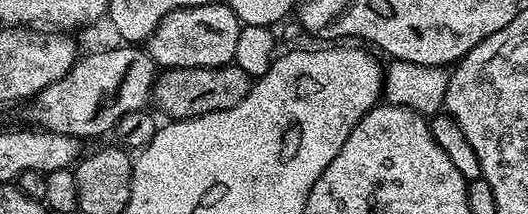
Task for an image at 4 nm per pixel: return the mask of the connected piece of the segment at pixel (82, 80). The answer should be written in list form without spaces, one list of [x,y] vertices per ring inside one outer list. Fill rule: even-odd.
[[[133,43],[118,46],[118,49],[101,49],[86,57],[84,54],[67,75],[36,93],[28,106],[30,115],[37,120],[34,122],[51,133],[86,139],[112,134],[115,123],[119,123],[123,115],[146,108],[159,67],[151,59],[148,48]]]

